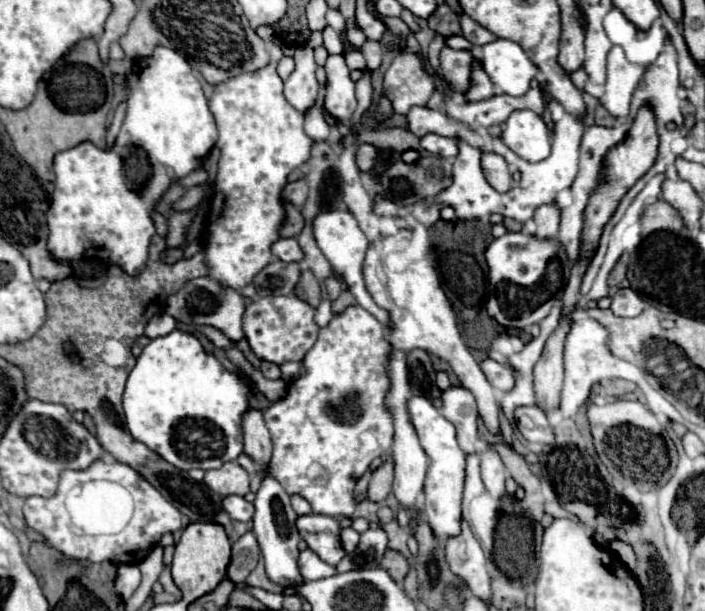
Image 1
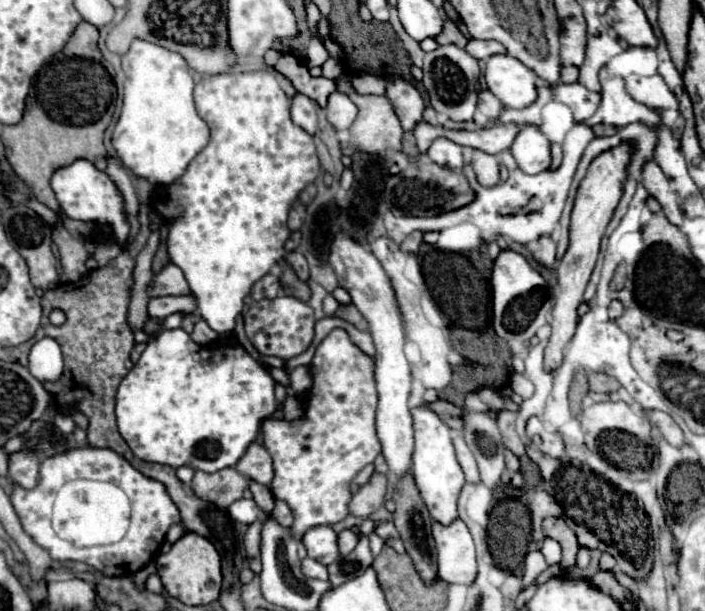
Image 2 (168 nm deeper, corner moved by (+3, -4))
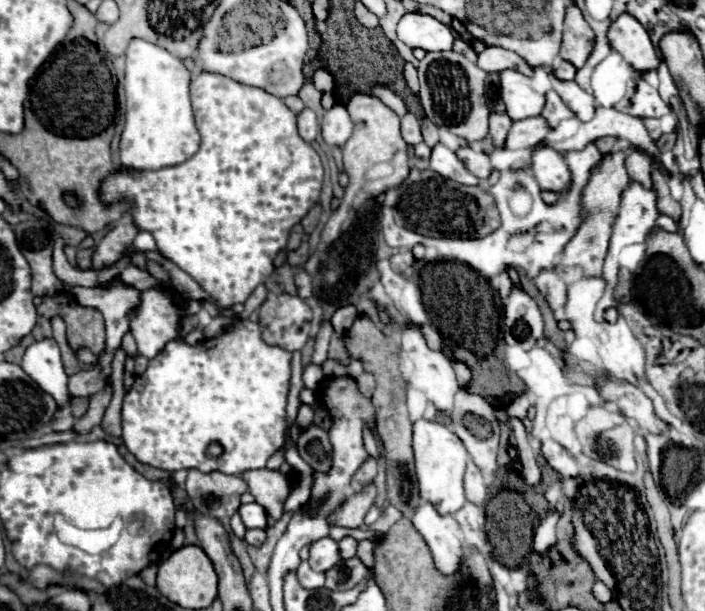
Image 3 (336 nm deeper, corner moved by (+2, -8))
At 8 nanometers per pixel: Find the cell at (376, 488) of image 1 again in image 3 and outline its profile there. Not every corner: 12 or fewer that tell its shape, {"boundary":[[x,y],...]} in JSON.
{"boundary":[[376,487],[348,497],[332,525],[360,527],[376,499]]}

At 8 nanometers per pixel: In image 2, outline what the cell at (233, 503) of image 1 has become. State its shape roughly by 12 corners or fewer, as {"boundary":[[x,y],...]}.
{"boundary":[[239,499],[229,515],[251,525],[263,515],[253,499]]}

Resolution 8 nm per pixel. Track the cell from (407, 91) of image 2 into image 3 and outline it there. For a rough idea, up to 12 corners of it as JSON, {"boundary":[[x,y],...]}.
{"boundary":[[412,113],[402,117],[402,137],[408,145],[422,141],[420,119]]}

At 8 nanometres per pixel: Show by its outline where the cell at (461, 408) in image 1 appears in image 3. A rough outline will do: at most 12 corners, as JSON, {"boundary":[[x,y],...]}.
{"boundary":[[470,461],[464,475],[466,499],[482,505],[488,481]]}

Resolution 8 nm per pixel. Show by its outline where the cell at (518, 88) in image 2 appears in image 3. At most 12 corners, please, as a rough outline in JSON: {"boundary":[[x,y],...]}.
{"boundary":[[518,71],[500,73],[502,101],[514,121],[538,117],[544,95]]}

